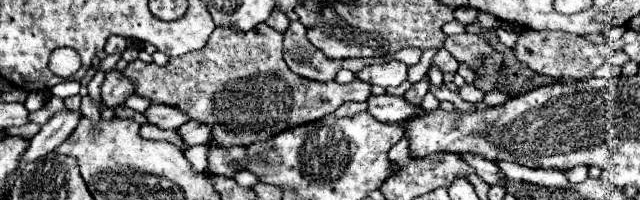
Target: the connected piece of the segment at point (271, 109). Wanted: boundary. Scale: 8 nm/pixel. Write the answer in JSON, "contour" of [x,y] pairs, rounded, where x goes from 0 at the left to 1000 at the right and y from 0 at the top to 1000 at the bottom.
{"contour":[[[416,110],[400,120],[391,160],[366,160],[363,140],[338,140],[325,190],[322,230],[294,260],[281,290],[266,290],[259,330],[228,320],[222,300],[209,300],[191,360],[206,400],[213,440],[213,480],[231,490],[238,520],[263,520],[281,540],[297,600],[309,600],[328,630],[331,700],[328,720],[344,720],[344,740],[363,730],[388,730],[397,710],[413,710],[444,650],[475,630],[494,610],[513,570],[522,570],[528,530],[538,510],[569,510],[578,480],[578,420],[566,400],[553,400],[547,420],[525,420],[525,410],[494,410],[453,360],[441,290],[441,200],[444,170],[422,140]]]}

